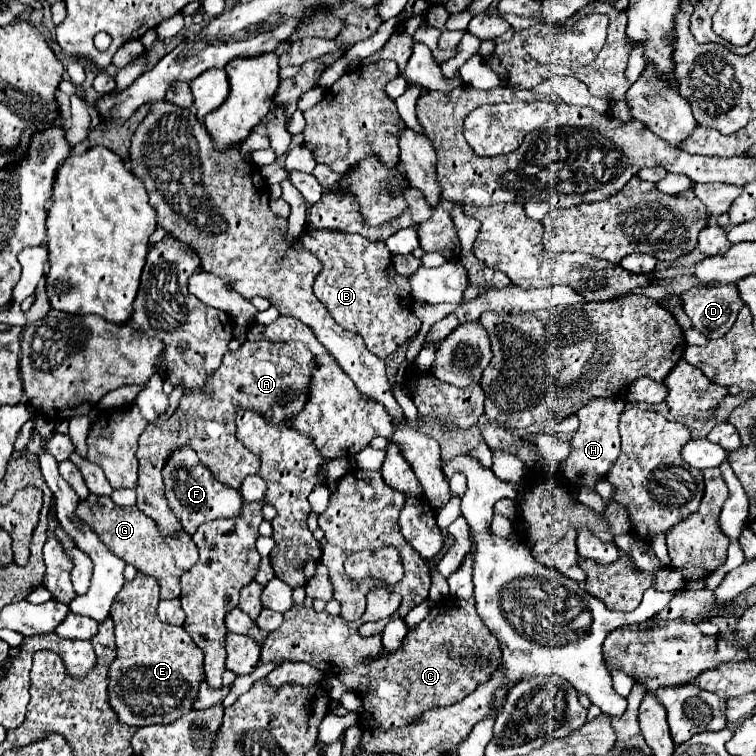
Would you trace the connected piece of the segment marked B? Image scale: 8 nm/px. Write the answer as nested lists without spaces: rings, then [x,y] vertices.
[[[321,229],[305,231],[299,243],[323,263],[313,285],[317,299],[343,329],[359,333],[371,353],[385,359],[397,347],[415,337],[421,321],[411,311],[413,301],[409,281],[393,269],[391,253],[383,241],[369,241],[363,239],[363,235]]]

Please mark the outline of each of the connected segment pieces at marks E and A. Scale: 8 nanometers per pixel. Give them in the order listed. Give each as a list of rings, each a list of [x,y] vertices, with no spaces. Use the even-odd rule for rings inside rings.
[[[137,573],[133,581],[123,585],[111,607],[117,657],[107,675],[109,705],[117,713],[119,721],[131,727],[173,723],[173,719],[193,711],[199,685],[205,679],[203,651],[193,643],[183,627],[173,627],[159,621],[157,603],[157,581],[145,573]]]
[[[245,341],[237,351],[229,351],[223,357],[221,367],[207,379],[207,385],[203,393],[187,393],[181,397],[177,411],[169,421],[163,425],[147,425],[143,435],[139,437],[139,483],[135,487],[137,491],[137,507],[155,519],[159,531],[163,535],[171,535],[181,529],[179,521],[173,517],[167,499],[163,495],[163,479],[161,469],[169,453],[177,447],[191,445],[199,459],[203,461],[209,471],[213,471],[215,479],[221,483],[239,489],[241,481],[247,475],[258,474],[260,469],[259,458],[251,453],[235,437],[235,409],[237,407],[251,407],[259,413],[263,413],[273,423],[285,421],[307,401],[307,387],[309,377],[313,369],[313,355],[311,351],[299,343],[251,343]],[[233,461],[233,465],[229,465]]]

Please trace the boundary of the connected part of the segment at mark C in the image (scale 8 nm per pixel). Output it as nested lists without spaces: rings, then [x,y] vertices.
[[[453,595],[441,599],[433,605],[429,615],[409,629],[401,647],[397,651],[385,651],[381,635],[361,637],[357,627],[361,623],[345,621],[341,615],[333,617],[325,611],[317,613],[313,609],[305,609],[303,605],[293,605],[283,613],[285,621],[279,629],[271,631],[261,649],[261,663],[285,663],[285,661],[305,661],[325,675],[333,675],[333,669],[343,673],[337,675],[343,685],[353,687],[363,703],[363,713],[359,713],[359,725],[365,729],[397,729],[415,723],[427,709],[453,705],[465,699],[477,685],[489,681],[489,677],[501,669],[501,647],[497,647],[497,639],[493,639],[491,631],[481,623],[475,611],[475,599],[469,601],[457,599]]]

